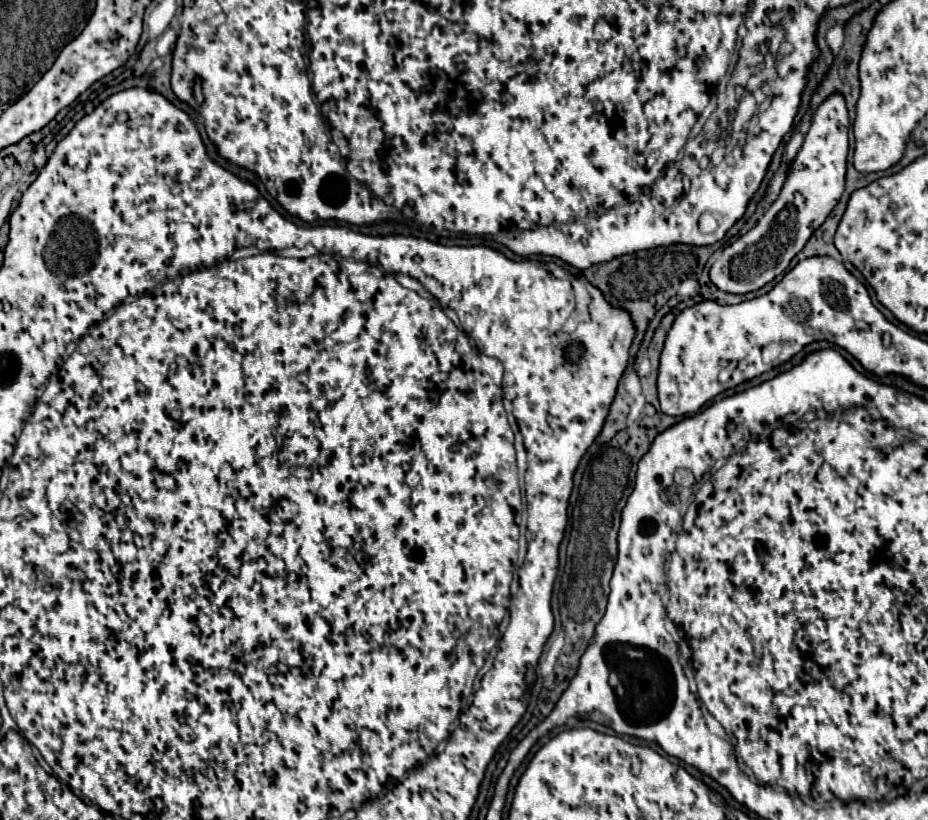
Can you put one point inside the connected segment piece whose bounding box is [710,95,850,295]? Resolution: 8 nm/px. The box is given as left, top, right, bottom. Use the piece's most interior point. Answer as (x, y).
(813, 190)

